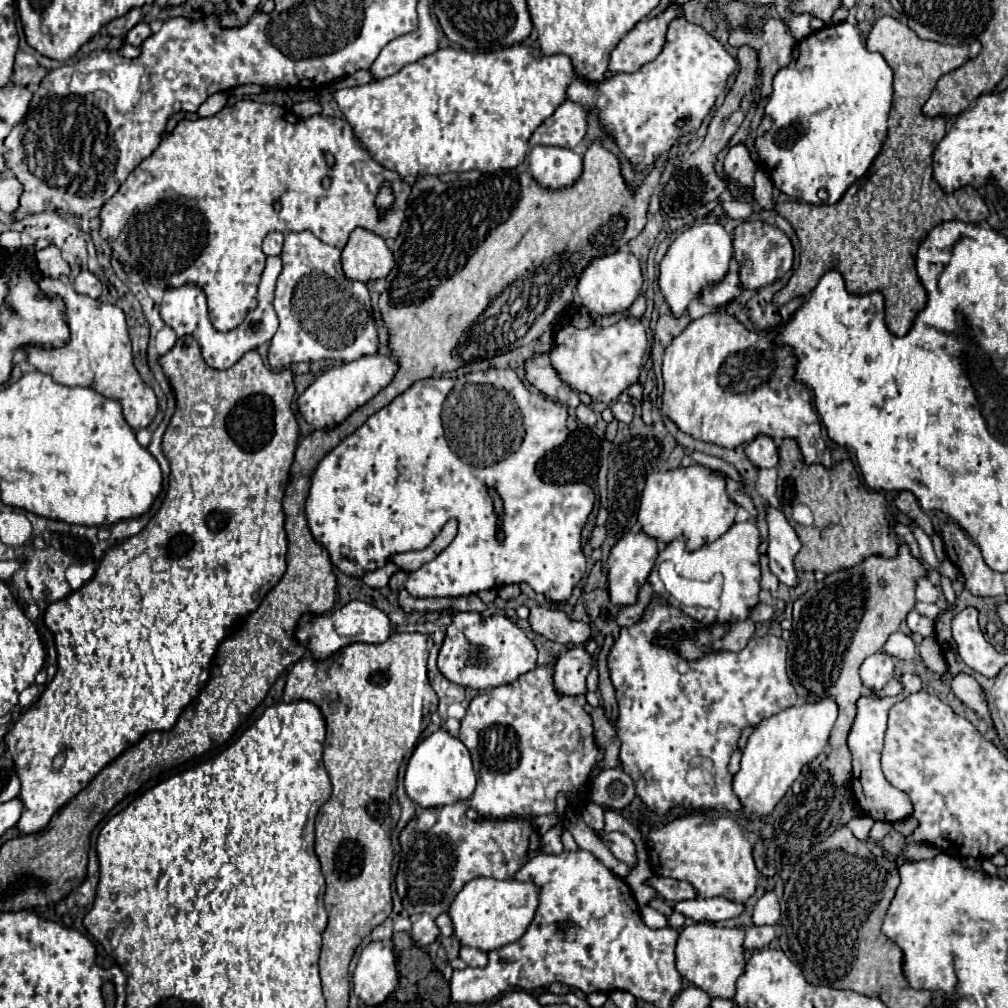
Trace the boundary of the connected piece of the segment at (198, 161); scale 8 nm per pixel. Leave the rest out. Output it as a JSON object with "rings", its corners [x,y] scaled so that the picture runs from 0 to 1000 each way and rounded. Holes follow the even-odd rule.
{"rings":[[[238,99],[232,105],[220,107],[214,115],[177,121],[171,133],[161,137],[151,155],[145,157],[119,185],[115,194],[103,202],[99,232],[109,240],[129,274],[147,278],[161,288],[177,286],[185,280],[198,284],[206,294],[210,323],[214,327],[230,327],[254,306],[254,288],[264,262],[260,238],[266,230],[308,228],[319,240],[333,246],[343,244],[353,224],[369,228],[381,238],[393,236],[401,218],[401,206],[389,206],[379,212],[373,204],[373,194],[383,179],[389,181],[393,196],[401,196],[403,206],[407,185],[401,183],[395,173],[385,171],[367,157],[343,119],[323,115],[302,119],[274,103]],[[323,151],[331,155],[329,167],[323,163]],[[321,177],[327,177],[327,183],[321,183]]]}

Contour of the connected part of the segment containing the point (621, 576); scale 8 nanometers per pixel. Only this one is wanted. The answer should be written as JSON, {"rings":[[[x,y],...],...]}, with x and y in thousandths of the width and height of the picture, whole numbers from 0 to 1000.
{"rings":[[[621,528],[605,546],[603,554],[603,585],[605,585],[605,595],[611,601],[623,601],[631,597],[633,583],[639,579],[643,573],[649,558],[653,552],[653,538],[651,534],[643,532],[641,528]]]}

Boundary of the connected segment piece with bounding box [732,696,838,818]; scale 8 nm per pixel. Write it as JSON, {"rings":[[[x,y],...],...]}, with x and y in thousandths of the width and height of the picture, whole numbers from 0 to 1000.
{"rings":[[[819,690],[810,696],[798,696],[794,700],[784,700],[764,712],[758,712],[742,732],[736,746],[734,766],[728,770],[728,786],[738,798],[738,808],[742,812],[756,812],[766,806],[766,802],[784,784],[788,774],[794,770],[796,762],[804,758],[821,738],[823,724],[829,716],[829,696]]]}

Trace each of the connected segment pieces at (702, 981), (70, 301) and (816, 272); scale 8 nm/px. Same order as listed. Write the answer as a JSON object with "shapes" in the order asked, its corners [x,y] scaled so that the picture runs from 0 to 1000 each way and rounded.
{"shapes":[[[[702,915],[685,917],[677,921],[671,935],[671,960],[688,978],[700,982],[706,990],[728,990],[730,972],[740,960],[738,950],[738,923],[714,921]]],[[[54,276],[40,278],[40,286],[50,294],[54,292],[62,294],[62,298],[65,300],[65,319],[69,323],[69,339],[63,345],[54,345],[54,347],[38,343],[26,345],[28,361],[52,373],[52,377],[58,381],[71,385],[87,383],[105,395],[119,397],[125,419],[133,427],[145,425],[157,409],[157,397],[153,387],[139,375],[137,367],[133,365],[131,341],[127,335],[123,310],[113,302],[101,302],[99,298],[79,294],[71,284]]],[[[875,16],[865,26],[859,46],[863,52],[873,52],[887,69],[887,99],[879,141],[859,171],[859,179],[855,177],[853,183],[849,183],[849,190],[841,187],[831,202],[806,204],[782,198],[770,204],[770,210],[784,218],[794,236],[794,264],[768,294],[768,302],[780,302],[790,294],[804,292],[817,270],[831,268],[839,278],[841,290],[875,290],[879,296],[881,327],[889,333],[897,333],[921,300],[907,266],[907,252],[919,232],[938,218],[974,220],[980,216],[980,206],[964,185],[938,192],[927,179],[925,153],[938,133],[938,117],[921,117],[915,113],[915,103],[927,85],[925,81],[966,58],[972,52],[972,42],[942,46],[913,40],[909,32],[893,20]]]]}

